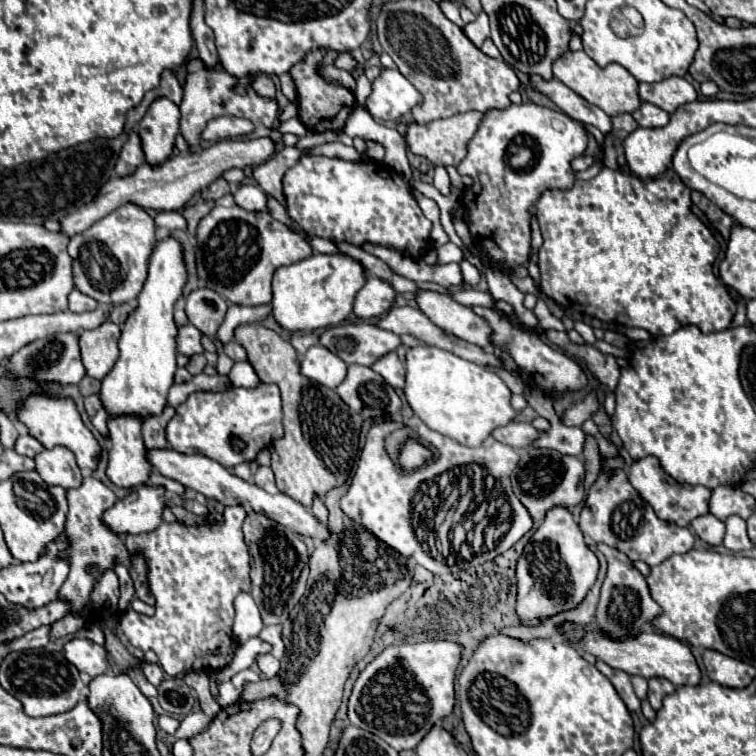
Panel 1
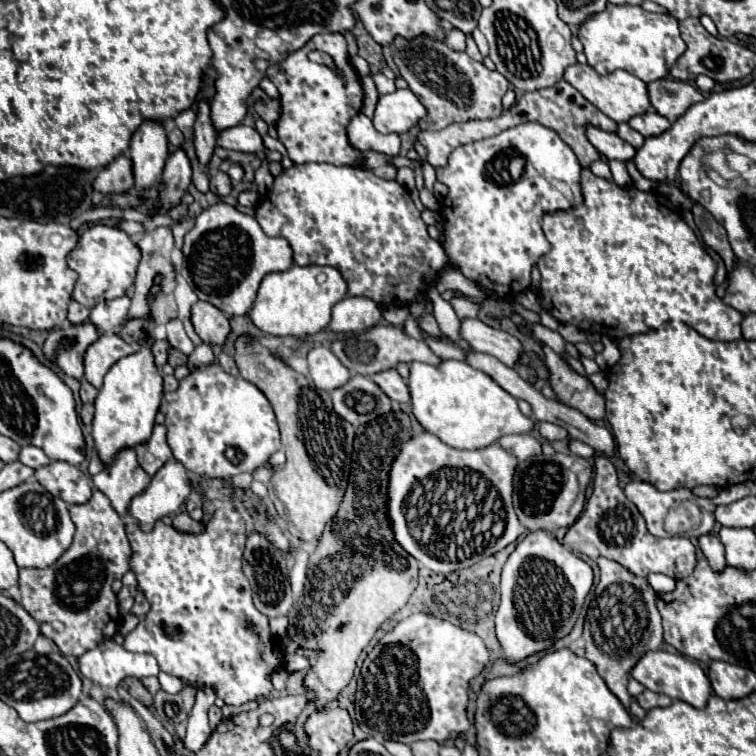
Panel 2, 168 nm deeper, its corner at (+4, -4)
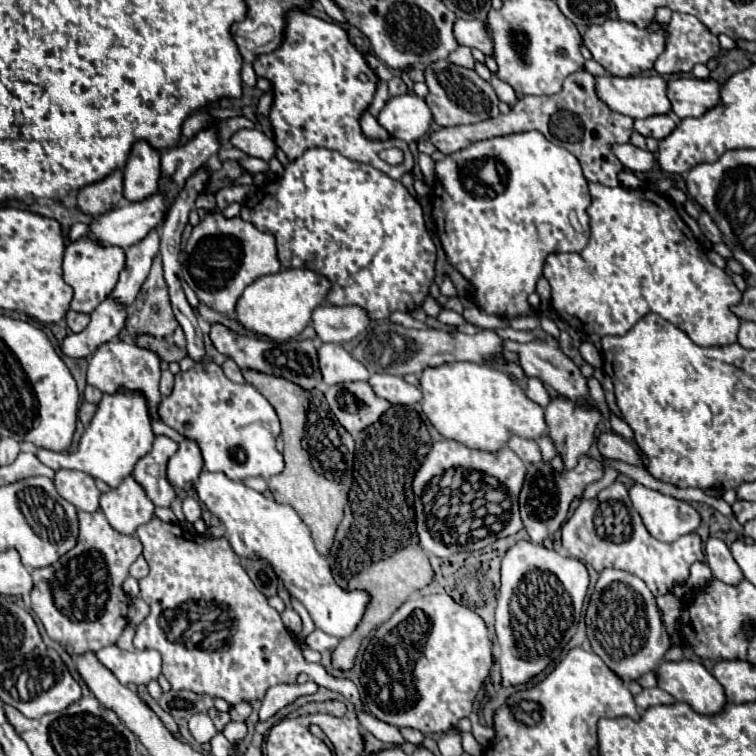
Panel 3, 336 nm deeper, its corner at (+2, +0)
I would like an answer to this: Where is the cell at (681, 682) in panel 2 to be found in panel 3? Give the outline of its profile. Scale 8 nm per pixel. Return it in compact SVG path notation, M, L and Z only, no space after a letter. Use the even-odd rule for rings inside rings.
M664 660L656 674L662 690L672 694L678 702L688 704L698 714L714 716L726 706L726 694L720 682L700 662Z

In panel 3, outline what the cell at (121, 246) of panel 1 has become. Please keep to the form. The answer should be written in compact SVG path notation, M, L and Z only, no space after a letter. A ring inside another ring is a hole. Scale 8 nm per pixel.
M80 238L68 244L64 252L64 282L74 290L70 310L90 314L116 286L118 274L124 268L124 250L118 246L100 246L92 238Z

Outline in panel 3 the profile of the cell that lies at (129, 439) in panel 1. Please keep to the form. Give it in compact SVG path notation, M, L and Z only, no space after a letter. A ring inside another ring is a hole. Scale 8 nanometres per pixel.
M132 476L124 478L118 488L112 488L100 498L100 510L120 534L134 534L138 526L150 522L154 508L144 488Z

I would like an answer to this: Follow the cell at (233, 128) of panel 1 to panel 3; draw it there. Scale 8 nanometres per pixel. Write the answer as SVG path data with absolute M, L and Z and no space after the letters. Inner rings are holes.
M256 128L254 130L238 130L230 142L244 154L262 158L266 162L270 158L274 158L274 152L276 152L276 144L268 136L264 136L264 132L256 130Z

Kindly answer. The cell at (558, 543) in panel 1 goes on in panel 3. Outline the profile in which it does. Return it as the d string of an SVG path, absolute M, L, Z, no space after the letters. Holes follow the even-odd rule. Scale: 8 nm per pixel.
M522 540L512 546L502 560L502 586L498 592L496 606L496 636L500 644L500 674L502 686L520 686L538 676L550 662L554 662L562 648L570 642L578 628L578 620L582 614L582 602L588 590L588 570L576 558L564 558L562 554L544 548L542 544L532 544L530 540Z

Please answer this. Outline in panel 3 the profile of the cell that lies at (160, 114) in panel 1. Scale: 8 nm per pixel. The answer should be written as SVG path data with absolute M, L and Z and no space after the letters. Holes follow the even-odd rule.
M138 142L122 170L124 174L124 198L128 202L142 202L158 190L160 180L160 152L148 142Z

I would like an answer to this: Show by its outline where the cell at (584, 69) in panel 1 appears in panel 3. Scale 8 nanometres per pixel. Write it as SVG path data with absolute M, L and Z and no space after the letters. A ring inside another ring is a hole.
M606 74L596 78L596 90L614 112L632 118L648 118L672 112L666 96L666 80L662 76L618 78Z

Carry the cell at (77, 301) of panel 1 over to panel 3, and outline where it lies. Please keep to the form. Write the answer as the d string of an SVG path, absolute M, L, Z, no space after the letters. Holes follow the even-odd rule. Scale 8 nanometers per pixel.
M68 312L66 314L66 322L68 322L68 328L72 330L72 332L82 332L86 326L88 326L88 322L90 322L90 316L88 314L78 314L78 312Z

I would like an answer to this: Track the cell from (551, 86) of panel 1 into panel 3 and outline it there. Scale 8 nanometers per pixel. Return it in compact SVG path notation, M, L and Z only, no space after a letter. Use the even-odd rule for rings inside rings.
M616 144L614 146L616 158L634 174L644 174L650 172L656 166L656 158L648 150L640 150L632 144Z

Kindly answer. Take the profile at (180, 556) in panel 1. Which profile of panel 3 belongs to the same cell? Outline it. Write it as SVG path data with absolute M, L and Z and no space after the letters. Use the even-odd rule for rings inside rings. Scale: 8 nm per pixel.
M152 518L148 524L140 526L136 530L136 536L140 538L140 542L144 546L144 558L146 558L150 568L148 576L138 580L142 600L150 606L150 614L142 624L138 624L136 636L134 636L134 646L138 650L154 648L162 654L164 676L170 682L172 690L192 690L196 694L206 694L210 698L222 698L230 706L234 706L238 702L262 700L270 686L296 684L298 674L304 672L318 686L324 686L328 690L344 694L344 698L354 704L360 726L364 726L378 740L392 742L392 744L402 744L404 742L404 738L402 738L402 734L396 726L390 726L390 724L374 718L374 714L368 714L364 710L364 704L360 700L360 692L358 692L358 688L352 680L330 676L322 664L308 664L304 660L302 650L298 648L296 640L286 630L286 626L282 624L280 614L266 602L266 596L254 586L254 582L246 574L246 570L240 566L240 558L234 554L234 550L230 548L226 538L192 536L190 532L186 532L178 524L166 524L158 518ZM184 572L186 572L186 576L184 576ZM200 600L210 602L210 606L212 606L210 612L208 612L210 616L214 616L214 612L220 614L218 620L212 622L214 626L196 626L196 612L190 610L192 604L188 604L188 602L200 602ZM210 632L214 632L212 640L208 640ZM218 632L220 634L226 632L226 634L222 634L222 638L226 638L226 640L222 640L224 644L218 644ZM236 640L238 640L238 646L234 646Z

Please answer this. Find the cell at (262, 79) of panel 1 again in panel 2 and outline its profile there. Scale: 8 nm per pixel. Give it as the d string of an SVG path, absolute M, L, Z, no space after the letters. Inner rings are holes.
M256 100L256 104L254 104L254 110L258 112L258 116L260 116L262 120L266 120L266 122L268 122L268 134L270 134L270 136L273 138L277 138L278 135L276 131L276 122L278 122L278 118L280 118L281 114L280 100Z

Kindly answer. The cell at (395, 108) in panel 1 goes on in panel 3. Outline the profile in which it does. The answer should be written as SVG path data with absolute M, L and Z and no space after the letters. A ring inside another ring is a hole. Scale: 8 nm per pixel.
M404 94L390 98L390 102L382 108L378 122L390 136L404 142L418 142L430 130L432 112L416 94Z

